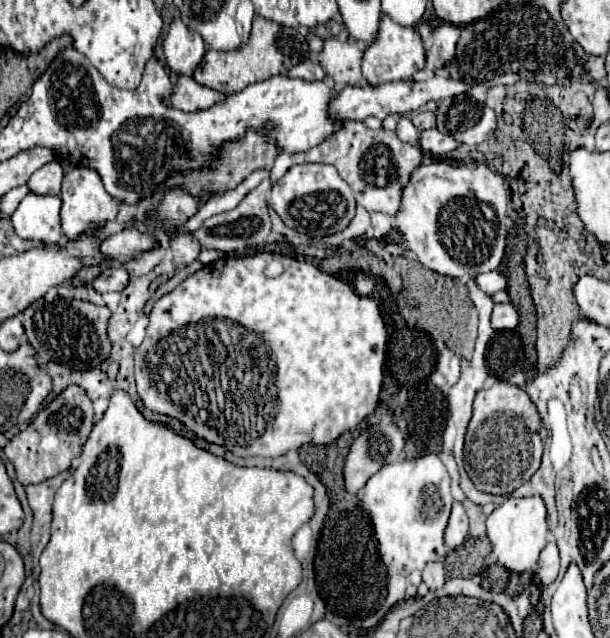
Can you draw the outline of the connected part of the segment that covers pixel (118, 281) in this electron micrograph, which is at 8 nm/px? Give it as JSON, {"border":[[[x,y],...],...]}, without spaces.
{"border":[[[115,266],[115,270],[107,270],[103,278],[97,278],[93,282],[93,288],[105,294],[105,292],[121,292],[127,284],[129,284],[129,272],[123,266]]]}

